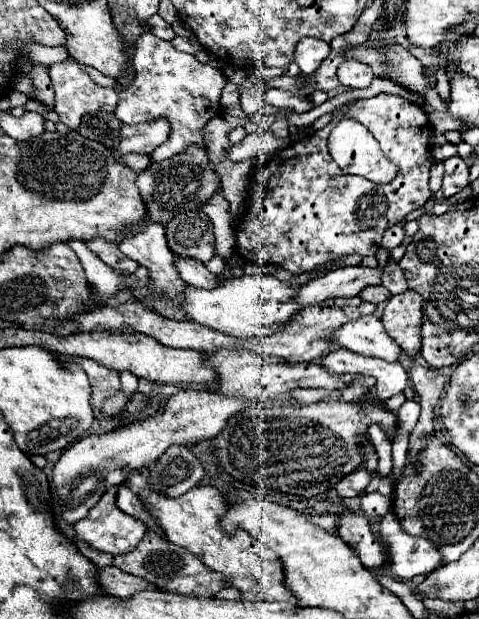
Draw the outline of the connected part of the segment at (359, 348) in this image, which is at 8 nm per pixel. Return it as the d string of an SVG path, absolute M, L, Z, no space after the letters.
M366 315L342 325L334 333L332 343L336 343L336 347L352 349L354 353L380 357L384 361L398 361L402 353L400 345L396 345L396 341L384 331L382 321L374 315Z

